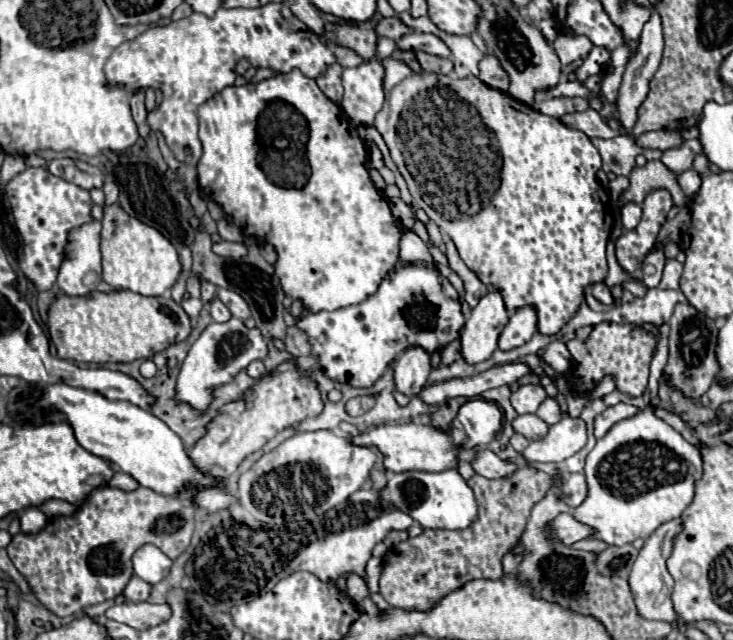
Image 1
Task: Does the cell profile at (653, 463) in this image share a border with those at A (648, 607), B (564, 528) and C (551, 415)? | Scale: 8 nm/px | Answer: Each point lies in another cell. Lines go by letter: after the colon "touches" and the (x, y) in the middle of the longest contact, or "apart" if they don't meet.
A: touches (661, 524)
B: touches (584, 523)
C: apart

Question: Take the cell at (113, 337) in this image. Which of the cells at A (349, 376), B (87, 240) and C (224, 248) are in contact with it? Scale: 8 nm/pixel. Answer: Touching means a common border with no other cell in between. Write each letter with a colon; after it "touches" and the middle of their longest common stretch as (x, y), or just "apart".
A: apart
B: touches (78, 295)
C: apart

